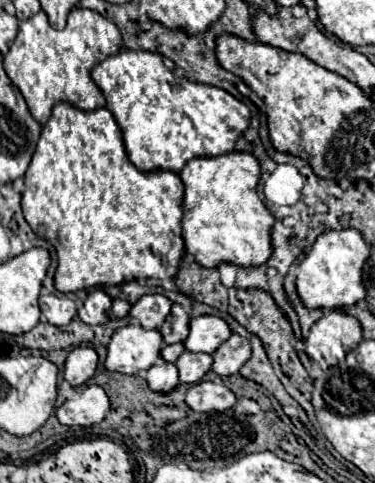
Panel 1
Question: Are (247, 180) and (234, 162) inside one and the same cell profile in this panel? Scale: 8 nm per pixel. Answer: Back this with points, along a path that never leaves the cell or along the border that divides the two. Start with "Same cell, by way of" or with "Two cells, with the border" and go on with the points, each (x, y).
Same cell, by way of (244, 178)

